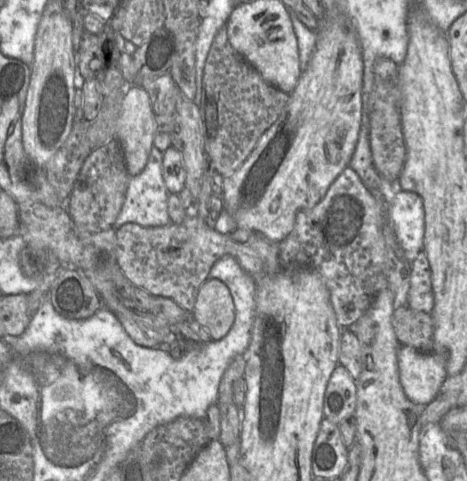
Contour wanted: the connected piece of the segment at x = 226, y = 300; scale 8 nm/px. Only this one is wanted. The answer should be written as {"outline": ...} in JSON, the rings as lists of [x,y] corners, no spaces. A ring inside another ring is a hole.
{"outline":[[[208,278],[200,287],[192,312],[192,320],[203,326],[211,340],[223,338],[233,325],[235,306],[227,285]]]}

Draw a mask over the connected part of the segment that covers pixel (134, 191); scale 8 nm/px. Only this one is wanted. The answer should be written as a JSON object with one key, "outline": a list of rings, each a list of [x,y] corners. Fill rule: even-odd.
{"outline":[[[153,146],[144,169],[136,176],[129,178],[125,200],[113,224],[117,230],[125,223],[137,223],[143,227],[162,227],[170,223],[167,208],[168,189],[162,175],[163,152]]]}

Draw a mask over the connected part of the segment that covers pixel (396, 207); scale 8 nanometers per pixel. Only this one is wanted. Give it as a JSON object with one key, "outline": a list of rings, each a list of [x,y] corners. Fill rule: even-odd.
{"outline":[[[400,189],[387,205],[397,240],[406,258],[413,263],[423,250],[425,212],[421,197],[412,191]]]}

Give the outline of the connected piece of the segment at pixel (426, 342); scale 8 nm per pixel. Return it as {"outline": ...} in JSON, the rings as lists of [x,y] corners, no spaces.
{"outline":[[[408,306],[397,308],[392,324],[401,345],[412,347],[423,353],[432,353],[434,323],[431,313],[417,311]]]}

